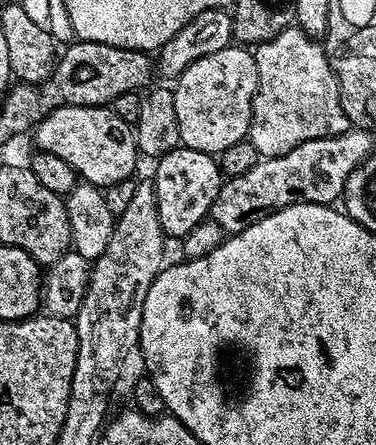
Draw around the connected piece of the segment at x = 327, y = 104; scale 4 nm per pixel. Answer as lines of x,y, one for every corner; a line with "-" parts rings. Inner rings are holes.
293,25
280,32
280,36
272,36
272,40
253,47
252,53
256,60
258,87
254,93
248,141
262,158
284,156
284,152
292,152
292,148
308,140
334,138
351,129
348,116
340,104
338,78
332,72
330,61
326,59
326,51
321,41
309,38
297,25

